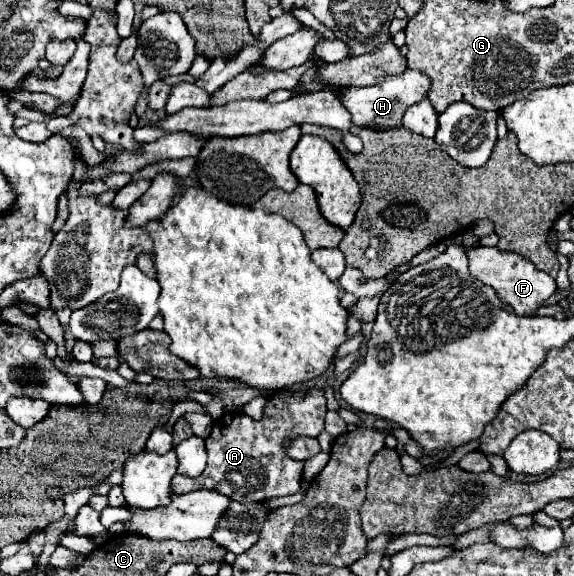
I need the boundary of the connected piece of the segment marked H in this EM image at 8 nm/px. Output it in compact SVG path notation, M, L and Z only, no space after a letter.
M407 68L399 76L383 76L371 86L363 88L343 88L339 94L339 102L349 110L353 126L359 128L369 128L375 132L387 132L387 130L397 130L401 128L401 118L405 110L429 96L431 90L431 80L427 74L419 70Z

